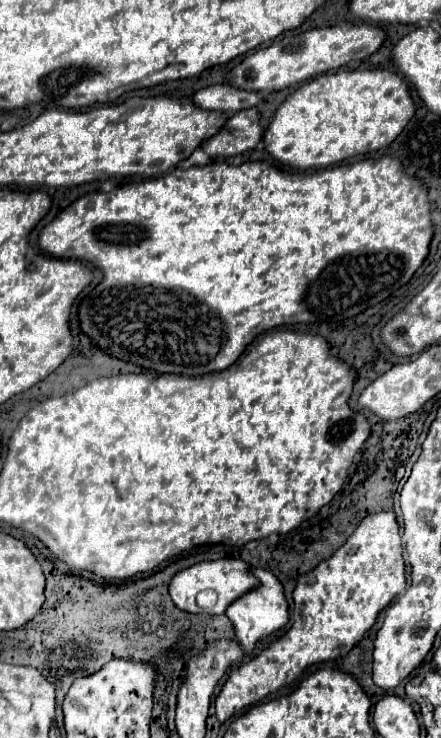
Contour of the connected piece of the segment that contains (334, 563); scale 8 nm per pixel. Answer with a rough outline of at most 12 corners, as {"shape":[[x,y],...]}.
{"shape":[[394,512],[298,578],[292,626],[232,670],[218,720],[346,656],[406,578]]}

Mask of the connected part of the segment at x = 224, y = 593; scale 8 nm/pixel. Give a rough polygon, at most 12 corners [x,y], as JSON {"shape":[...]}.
{"shape":[[236,558],[178,572],[170,598],[186,612],[224,614],[260,580]]}

